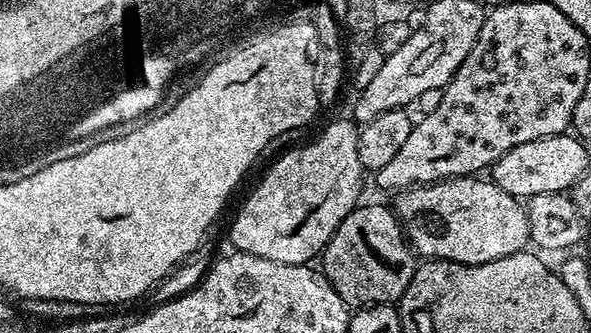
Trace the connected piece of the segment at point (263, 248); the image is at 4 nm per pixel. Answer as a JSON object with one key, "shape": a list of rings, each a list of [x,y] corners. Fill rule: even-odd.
{"shape":[[[351,120],[348,121],[330,122],[321,131],[317,141],[282,154],[269,167],[260,186],[245,199],[244,206],[237,211],[236,218],[232,221],[233,250],[295,265],[309,264],[313,260],[311,257],[319,258],[323,254],[328,240],[332,238],[342,219],[346,219],[346,215],[350,215],[361,200],[360,188],[366,177],[366,170],[358,159],[358,129]]]}

